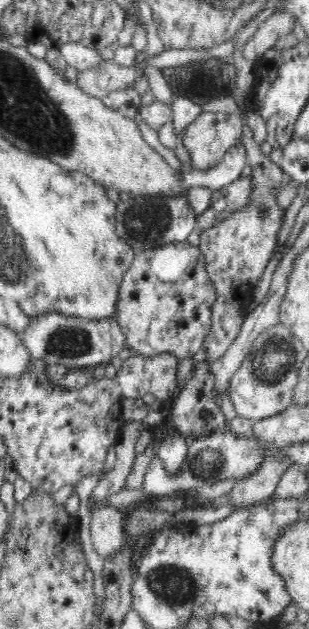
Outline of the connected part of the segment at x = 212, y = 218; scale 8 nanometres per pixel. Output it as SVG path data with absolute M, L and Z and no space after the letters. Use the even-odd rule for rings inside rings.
M240 177L227 185L212 192L208 209L197 216L197 223L202 230L217 226L233 213L242 211L250 205L249 195L253 191L251 177Z

